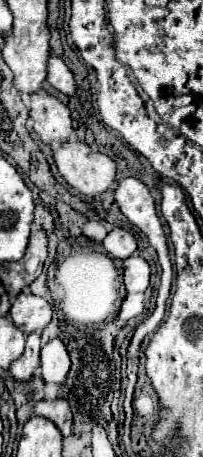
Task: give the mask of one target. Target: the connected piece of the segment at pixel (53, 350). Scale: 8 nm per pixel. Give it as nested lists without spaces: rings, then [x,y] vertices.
[[[52,339],[42,347],[42,379],[46,383],[56,383],[62,385],[68,371],[70,371],[70,357],[66,351],[66,345],[60,339]]]

